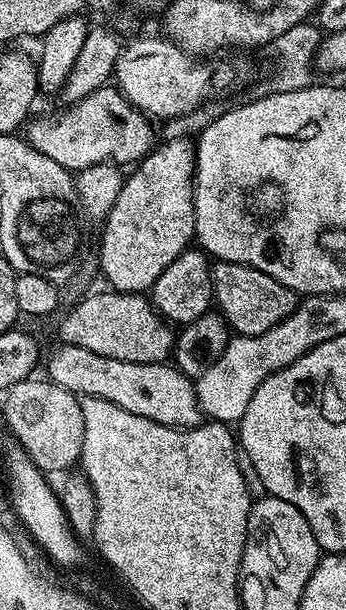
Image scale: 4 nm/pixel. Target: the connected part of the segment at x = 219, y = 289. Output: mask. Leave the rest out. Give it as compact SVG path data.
M214 261L213 271L213 300L216 309L225 319L230 331L238 335L259 336L267 332L267 328L275 328L297 307L299 295L296 290L279 284L267 272L259 268L244 266L238 262Z

